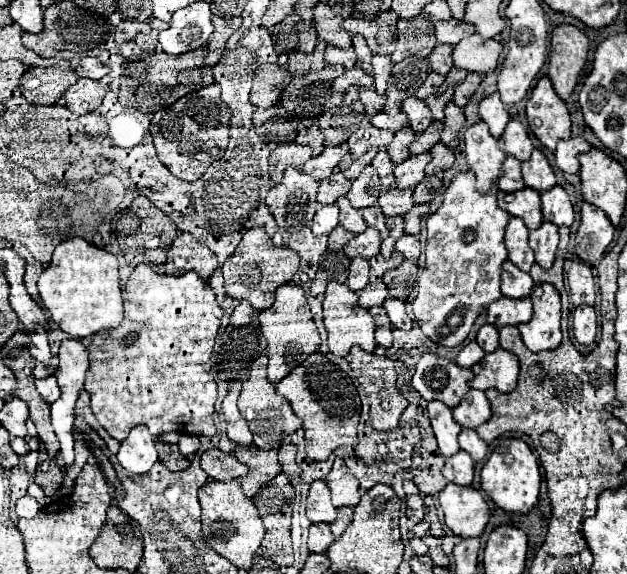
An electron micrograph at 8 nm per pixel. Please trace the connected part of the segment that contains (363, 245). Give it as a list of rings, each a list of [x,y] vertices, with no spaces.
[[[368,227],[364,233],[356,235],[346,247],[344,247],[344,253],[348,257],[364,257],[364,259],[370,259],[374,255],[378,255],[380,251],[380,233],[372,227]]]

